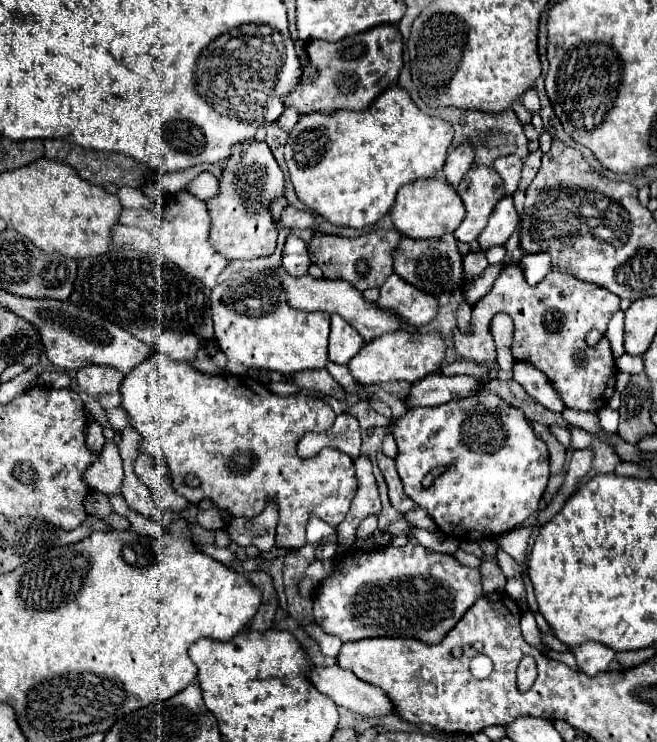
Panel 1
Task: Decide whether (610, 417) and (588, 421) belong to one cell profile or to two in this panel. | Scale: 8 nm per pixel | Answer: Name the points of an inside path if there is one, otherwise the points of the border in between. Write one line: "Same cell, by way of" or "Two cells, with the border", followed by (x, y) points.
Two cells, with the border (597, 413), (600, 422), (600, 427), (607, 434)

